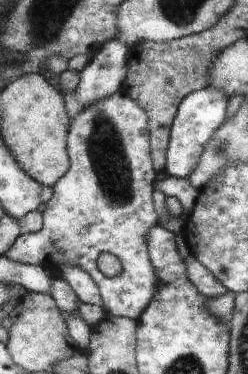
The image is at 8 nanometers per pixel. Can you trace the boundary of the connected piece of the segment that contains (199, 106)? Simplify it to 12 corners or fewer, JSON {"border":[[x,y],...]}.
{"border":[[202,88],[175,115],[167,173],[186,179],[226,119],[228,98]]}

